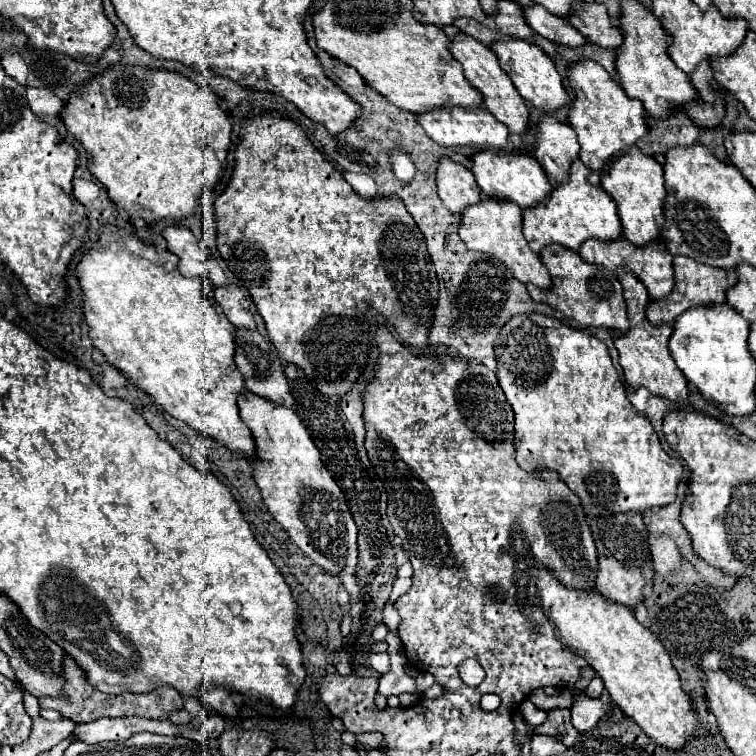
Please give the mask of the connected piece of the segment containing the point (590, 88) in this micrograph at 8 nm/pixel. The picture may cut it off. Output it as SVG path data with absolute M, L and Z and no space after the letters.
M583 60L571 66L569 84L575 90L575 102L569 110L569 122L577 132L581 152L581 162L591 168L591 184L601 188L601 174L607 164L611 164L621 152L629 150L649 134L649 126L645 122L645 110L639 100L625 96L623 88L593 60Z

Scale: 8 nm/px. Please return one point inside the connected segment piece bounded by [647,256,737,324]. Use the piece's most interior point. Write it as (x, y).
(696, 284)

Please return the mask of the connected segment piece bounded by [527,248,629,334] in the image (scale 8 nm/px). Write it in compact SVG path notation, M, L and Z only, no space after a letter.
M549 248L549 252L541 256L541 260L551 274L553 286L549 290L541 290L529 284L527 290L535 302L549 304L551 308L563 312L567 318L579 322L583 328L599 326L619 334L625 334L629 330L625 300L615 272L601 272L601 268L593 268L593 264L585 264L585 260L581 260L579 254L573 256L573 252L561 252L561 248Z

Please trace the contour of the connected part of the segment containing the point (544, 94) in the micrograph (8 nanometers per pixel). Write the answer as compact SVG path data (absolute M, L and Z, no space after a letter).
M501 38L499 42L495 42L493 46L495 54L499 56L499 64L501 68L509 74L509 78L513 80L517 92L537 110L543 112L553 112L559 110L561 106L567 104L569 94L561 82L561 76L553 64L553 60L533 42L527 40L517 40L517 38Z

